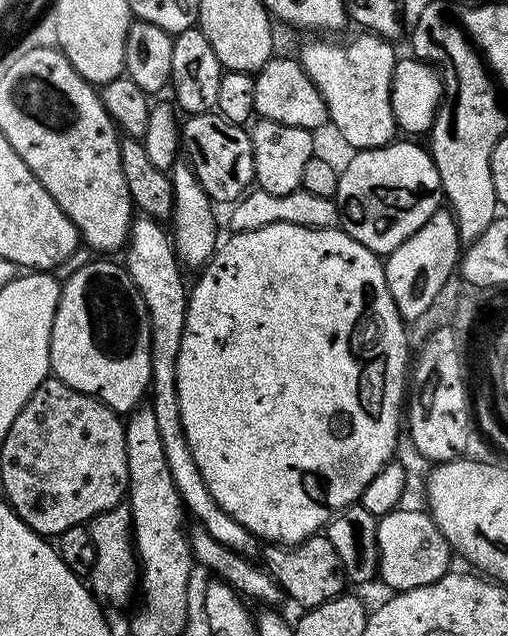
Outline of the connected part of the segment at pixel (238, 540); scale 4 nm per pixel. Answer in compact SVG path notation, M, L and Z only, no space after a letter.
M147 217L133 218L132 229L126 244L127 251L128 263L126 262L126 270L128 276L134 281L138 293L146 305L146 313L150 317L150 373L152 374L150 406L158 424L158 434L162 436L162 449L166 453L166 465L170 465L170 477L174 477L174 485L180 494L180 502L191 514L192 511L196 514L195 522L204 527L206 533L210 533L210 537L214 537L214 541L226 545L242 556L255 556L253 554L256 551L256 546L258 546L256 536L251 535L242 525L238 525L238 521L234 521L234 517L230 517L230 513L226 513L222 509L222 505L218 505L218 501L214 501L210 489L206 489L206 481L202 481L202 472L198 470L198 465L194 461L194 453L190 453L190 441L186 441L186 429L182 429L182 409L178 405L176 374L178 373L178 349L182 349L182 337L186 325L189 288L186 283L184 287L183 273L185 274L185 272L182 270L180 260L176 258L169 232L161 222L155 219Z

